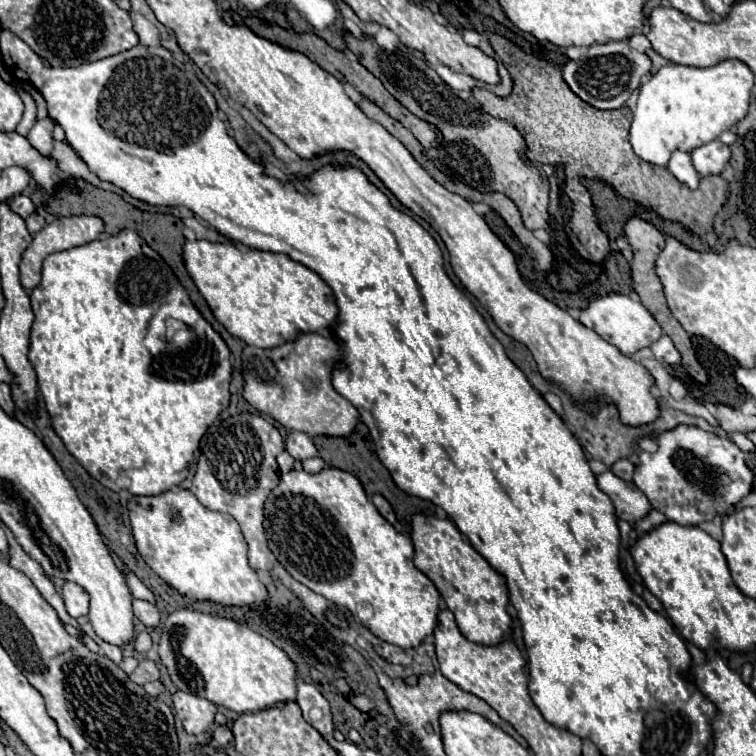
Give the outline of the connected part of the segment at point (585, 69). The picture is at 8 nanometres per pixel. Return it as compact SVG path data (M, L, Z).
M612 41L604 45L588 47L586 55L578 61L568 61L562 67L566 85L588 105L596 109L620 109L630 93L640 87L642 75L650 71L650 59L644 53L634 51L626 41Z

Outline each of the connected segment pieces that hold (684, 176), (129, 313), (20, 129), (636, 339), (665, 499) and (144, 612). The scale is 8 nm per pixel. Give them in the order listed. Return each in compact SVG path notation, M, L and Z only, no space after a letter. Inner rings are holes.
M684 151L672 153L672 157L670 157L670 161L668 161L668 171L670 171L680 183L684 183L686 187L690 187L690 189L696 189L696 187L698 187L698 171L694 169L694 165L692 165L688 153L684 153Z
M120 231L114 237L108 239L96 239L92 243L80 245L80 247L72 247L66 251L58 251L58 253L50 253L44 259L44 267L42 267L42 281L40 285L32 291L30 295L32 299L32 311L34 311L34 325L32 325L32 333L30 333L30 353L28 353L28 361L32 363L36 377L38 377L38 389L44 397L48 415L52 419L52 427L58 433L58 437L64 441L66 449L78 459L78 463L94 477L98 479L104 487L112 489L112 491L130 491L132 495L160 495L164 491L168 491L174 485L180 485L186 479L188 467L194 461L194 453L200 447L200 439L202 435L208 431L208 427L214 423L214 419L228 409L230 403L230 375L232 375L232 365L230 365L230 349L226 347L224 339L204 321L200 319L192 323L192 309L184 309L184 323L188 323L194 333L196 339L184 347L178 349L174 343L170 343L166 339L166 319L168 319L168 303L174 301L172 307L172 315L176 317L176 309L182 311L182 307L190 307L190 299L188 293L184 291L184 287L180 285L180 281L176 279L176 275L172 273L172 269L164 263L164 259L150 249L142 237L138 237L134 231Z
M21 90L16 91L20 95L25 107L23 117L20 123L17 125L15 131L22 136L26 136L28 131L30 131L30 129L36 123L37 107L29 93Z
M633 292L632 295L622 295L622 293L608 293L604 297L592 297L588 307L580 309L578 321L592 329L594 333L598 333L602 339L606 339L608 343L612 343L614 347L618 347L620 353L624 355L632 355L634 351L648 347L650 343L654 343L660 335L662 329L656 323L656 319L648 313L648 309L642 305L638 295Z
M678 425L659 435L658 451L640 451L640 465L634 471L634 485L648 497L650 505L662 511L670 521L680 525L696 525L714 521L732 513L734 505L752 489L752 469L746 465L746 453L730 439L706 433L696 427ZM688 445L688 449L684 449Z
M134 599L134 615L146 625L146 627L154 627L160 623L160 613L156 609L156 605L152 605L150 601L140 601Z

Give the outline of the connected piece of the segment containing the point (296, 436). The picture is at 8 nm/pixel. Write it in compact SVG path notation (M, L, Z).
M290 431L288 433L288 437L286 437L286 451L298 461L304 461L304 459L316 455L316 447L312 443L312 437L302 433L302 431Z

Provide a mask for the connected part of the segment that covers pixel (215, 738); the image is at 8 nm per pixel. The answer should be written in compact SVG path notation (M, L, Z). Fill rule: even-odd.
M218 727L218 729L212 733L212 745L214 745L216 749L226 749L230 737L232 737L232 733L230 733L228 727Z

